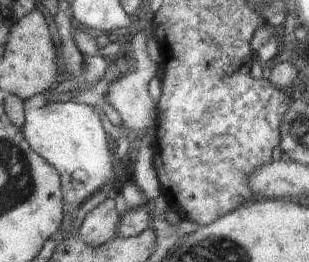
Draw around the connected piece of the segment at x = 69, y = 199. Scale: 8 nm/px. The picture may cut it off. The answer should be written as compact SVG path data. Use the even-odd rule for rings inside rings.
M70 100L52 102L38 108L25 106L25 123L21 130L34 153L40 155L58 171L61 177L64 215L71 220L74 219L80 203L94 196L101 187L110 183L115 177L114 167L112 167L113 152L108 147L108 135L102 122L103 118L94 112L92 106Z

